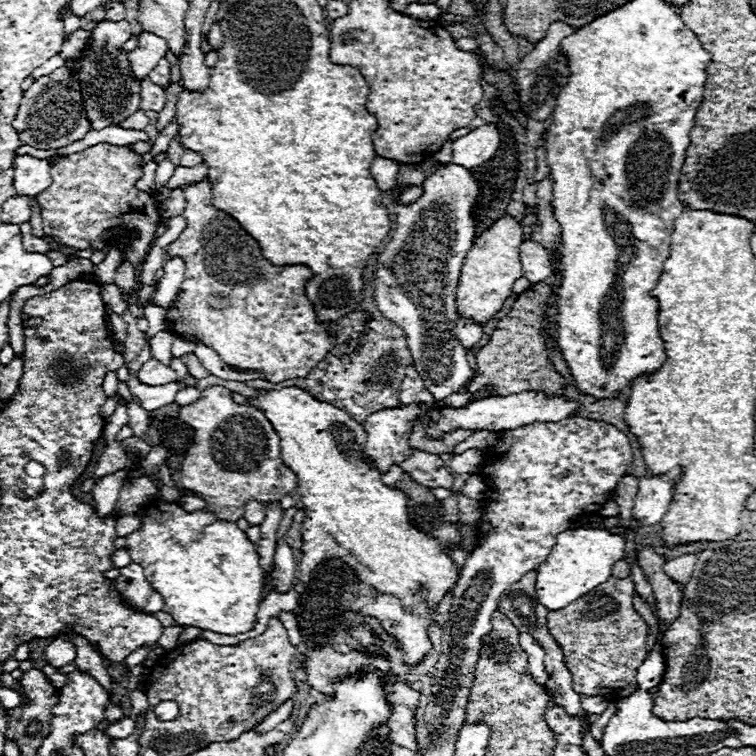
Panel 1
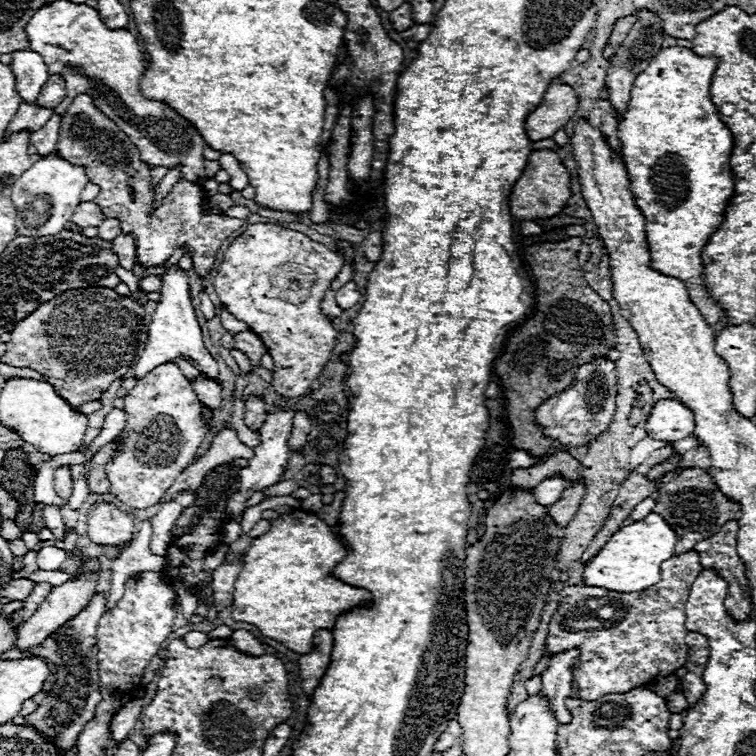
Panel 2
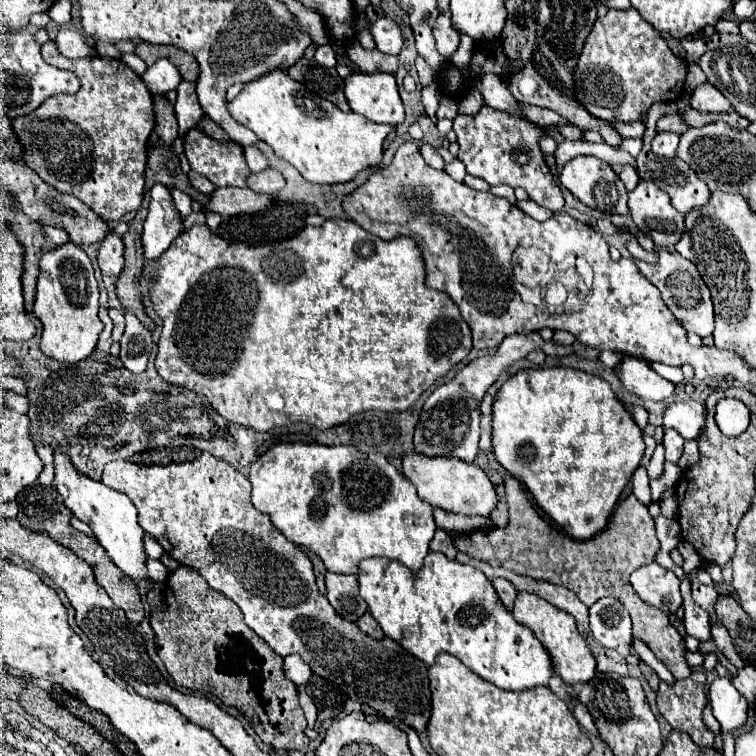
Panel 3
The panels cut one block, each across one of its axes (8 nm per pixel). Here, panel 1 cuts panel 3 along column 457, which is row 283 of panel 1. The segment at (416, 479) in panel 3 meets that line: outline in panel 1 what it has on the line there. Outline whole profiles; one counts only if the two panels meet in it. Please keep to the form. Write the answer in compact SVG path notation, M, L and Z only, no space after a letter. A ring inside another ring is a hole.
M510 216L496 220L482 236L474 242L472 250L464 258L458 294L456 294L456 310L464 318L472 318L476 324L486 324L496 316L502 308L504 300L512 296L512 284L524 274L520 262L520 242L524 238L520 222Z

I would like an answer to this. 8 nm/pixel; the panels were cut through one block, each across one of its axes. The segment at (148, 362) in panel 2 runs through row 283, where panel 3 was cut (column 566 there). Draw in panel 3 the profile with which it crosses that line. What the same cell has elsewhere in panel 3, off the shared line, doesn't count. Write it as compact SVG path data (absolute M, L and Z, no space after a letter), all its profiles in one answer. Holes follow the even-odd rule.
M576 156L568 160L560 172L560 182L564 188L568 188L582 204L600 210L600 212L612 212L612 214L628 214L628 190L624 188L622 180L614 174L614 170L600 162L594 156Z

